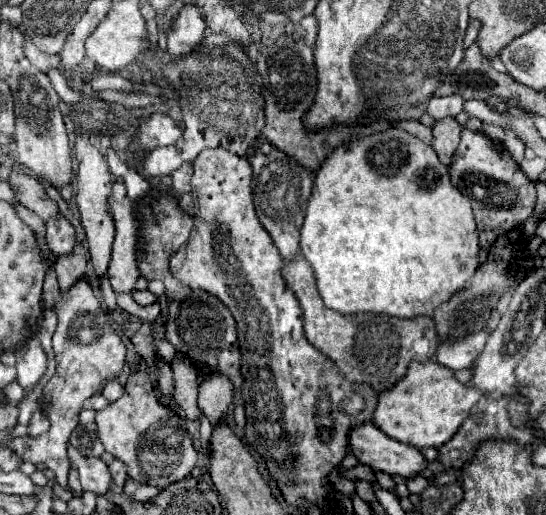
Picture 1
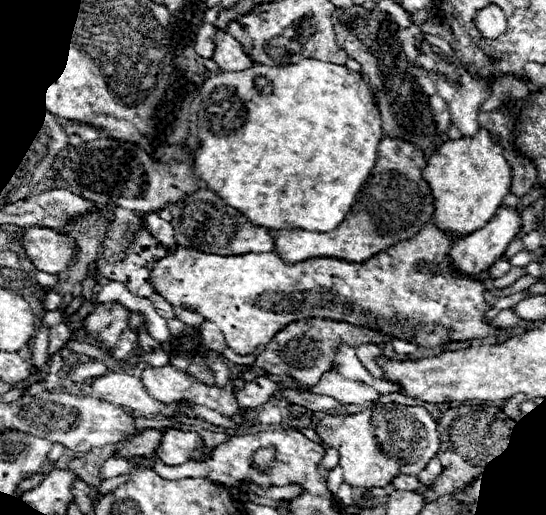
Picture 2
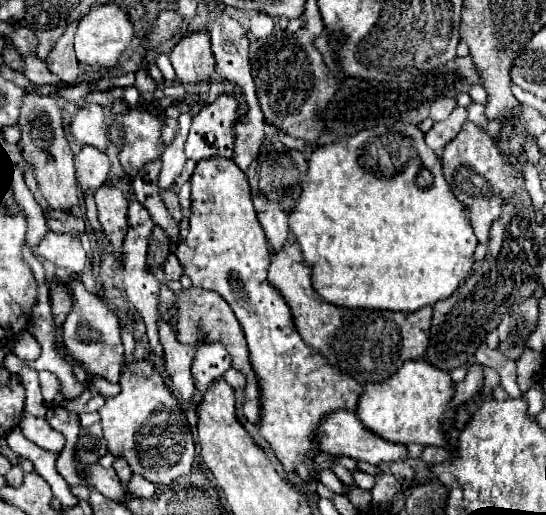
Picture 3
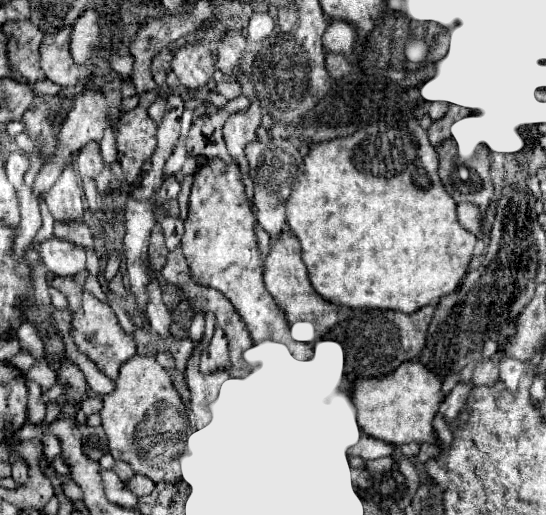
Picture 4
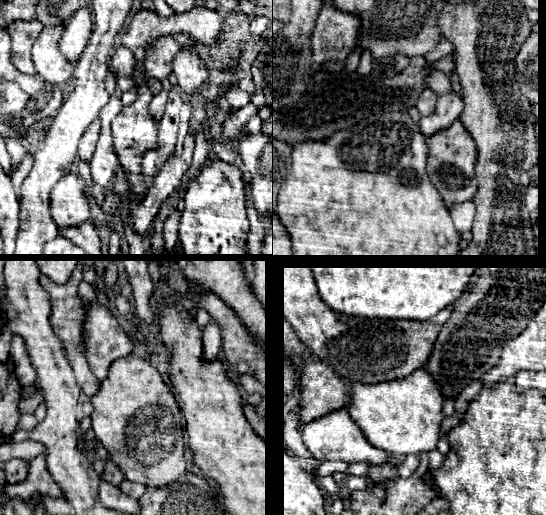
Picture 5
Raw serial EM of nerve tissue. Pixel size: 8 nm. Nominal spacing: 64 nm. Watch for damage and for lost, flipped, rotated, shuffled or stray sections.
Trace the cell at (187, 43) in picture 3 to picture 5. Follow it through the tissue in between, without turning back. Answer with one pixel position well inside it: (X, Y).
(191, 69)

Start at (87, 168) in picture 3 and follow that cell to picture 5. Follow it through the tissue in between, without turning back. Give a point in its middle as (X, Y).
(87, 147)

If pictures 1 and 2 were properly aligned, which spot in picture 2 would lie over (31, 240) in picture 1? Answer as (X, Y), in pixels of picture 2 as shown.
(160, 472)

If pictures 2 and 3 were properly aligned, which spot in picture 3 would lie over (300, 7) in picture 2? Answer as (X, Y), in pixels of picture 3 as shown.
(513, 182)

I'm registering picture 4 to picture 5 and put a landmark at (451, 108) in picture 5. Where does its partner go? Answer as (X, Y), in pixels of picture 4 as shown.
(459, 111)

